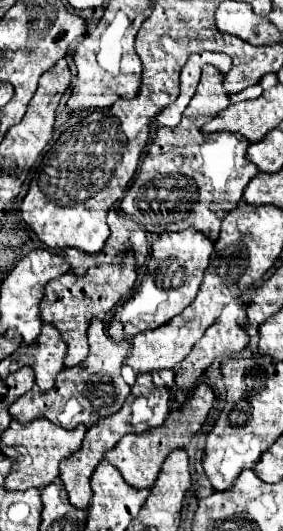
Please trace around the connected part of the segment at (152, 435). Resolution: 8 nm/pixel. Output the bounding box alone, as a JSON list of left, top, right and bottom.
[105,385,215,489]

